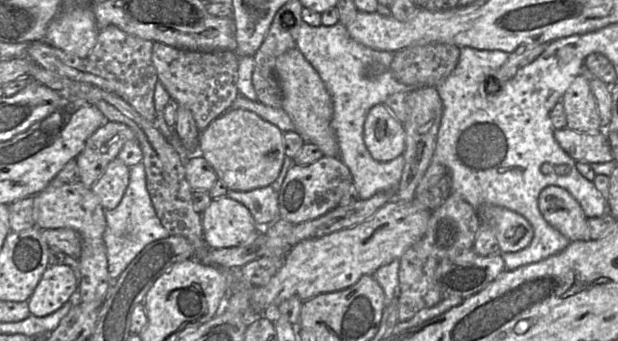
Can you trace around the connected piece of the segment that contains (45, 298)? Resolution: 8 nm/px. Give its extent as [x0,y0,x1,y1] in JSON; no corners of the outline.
[28,266,77,317]

